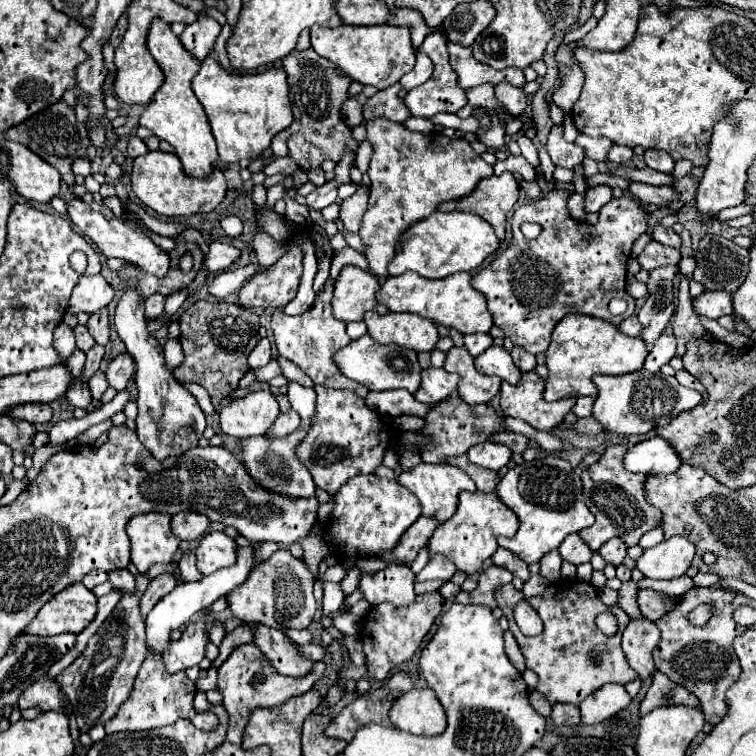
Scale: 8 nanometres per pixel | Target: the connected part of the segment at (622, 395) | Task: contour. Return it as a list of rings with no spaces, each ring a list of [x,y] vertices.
[[[646,369],[628,375],[596,375],[594,383],[598,387],[598,397],[594,401],[592,417],[596,417],[606,431],[620,435],[644,435],[652,429],[664,427],[682,411],[688,411],[702,401],[698,391],[682,387],[676,377],[666,379],[662,373],[650,373]]]

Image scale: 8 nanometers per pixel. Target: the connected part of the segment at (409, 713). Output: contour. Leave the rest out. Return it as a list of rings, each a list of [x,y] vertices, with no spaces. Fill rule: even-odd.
[[[412,689],[398,697],[390,709],[394,727],[414,735],[440,735],[446,729],[446,713],[432,689]]]

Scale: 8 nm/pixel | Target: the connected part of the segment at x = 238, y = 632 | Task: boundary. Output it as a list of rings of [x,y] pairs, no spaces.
[[[238,625],[234,631],[230,631],[226,635],[224,643],[220,645],[220,655],[212,665],[218,667],[222,661],[226,661],[226,657],[232,653],[232,649],[236,649],[238,645],[244,645],[244,643],[252,643],[252,641],[254,641],[254,629],[250,625]]]

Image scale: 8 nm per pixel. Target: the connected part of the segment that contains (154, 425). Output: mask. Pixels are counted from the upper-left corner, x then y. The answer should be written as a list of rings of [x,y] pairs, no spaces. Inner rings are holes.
[[[128,287],[118,301],[114,325],[118,337],[124,341],[128,353],[132,353],[136,361],[136,387],[138,387],[138,417],[136,417],[136,433],[140,441],[150,449],[150,453],[164,461],[166,457],[178,457],[188,449],[198,445],[206,429],[206,417],[192,393],[188,393],[172,375],[172,369],[164,361],[164,347],[146,331],[146,317],[142,297],[134,287]]]

